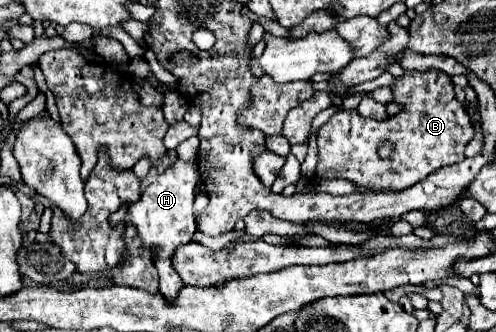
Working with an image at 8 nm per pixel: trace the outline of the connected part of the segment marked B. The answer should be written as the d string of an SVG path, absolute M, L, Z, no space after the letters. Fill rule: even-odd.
M408 71L404 77L400 77L396 81L396 85L392 87L394 91L394 101L400 103L404 107L404 111L396 117L388 117L384 121L374 121L374 119L364 119L360 117L356 111L338 111L330 117L330 121L326 125L320 127L318 131L318 177L340 177L340 179L348 179L354 181L360 187L370 187L376 191L400 191L400 189L408 189L410 185L422 181L424 177L430 175L430 171L436 171L440 167L446 165L454 165L466 159L464 149L470 143L472 135L474 135L474 127L470 123L468 111L464 109L464 105L456 99L454 93L454 85L450 83L450 77L446 73L440 71ZM390 143L392 145L392 153L388 159L380 159L378 157L378 147Z

